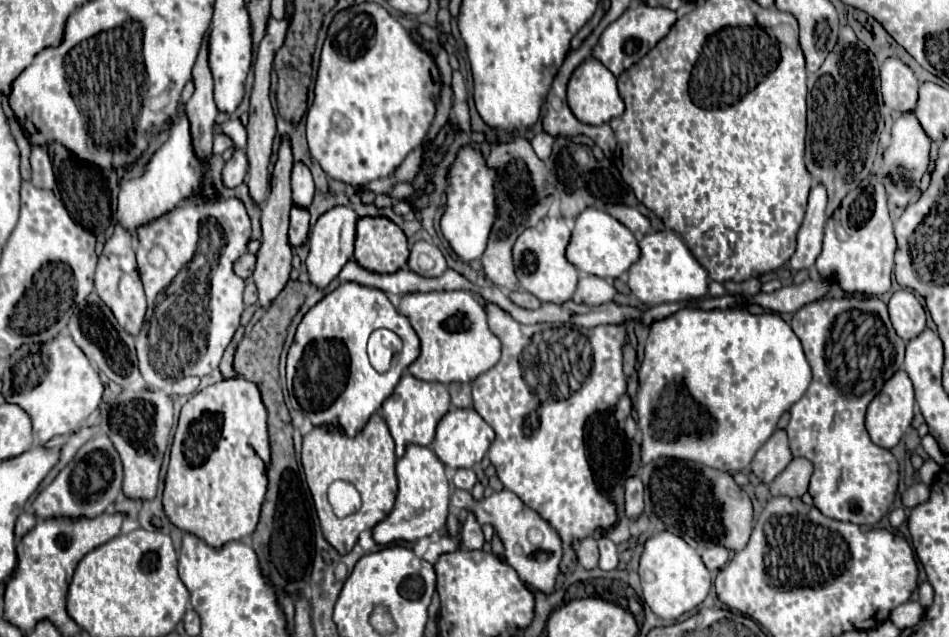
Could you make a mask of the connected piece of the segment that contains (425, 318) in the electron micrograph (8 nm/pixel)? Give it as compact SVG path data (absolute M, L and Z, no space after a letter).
M468 291L408 293L400 299L398 311L410 319L422 343L420 357L408 367L416 379L440 381L444 385L454 381L470 383L500 359L500 341L486 323L486 311Z

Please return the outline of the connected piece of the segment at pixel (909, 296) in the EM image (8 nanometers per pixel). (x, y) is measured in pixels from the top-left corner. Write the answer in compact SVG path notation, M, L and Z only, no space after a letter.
M904 289L896 291L888 301L888 313L894 331L904 341L914 339L918 333L926 329L926 313L912 291L904 291Z

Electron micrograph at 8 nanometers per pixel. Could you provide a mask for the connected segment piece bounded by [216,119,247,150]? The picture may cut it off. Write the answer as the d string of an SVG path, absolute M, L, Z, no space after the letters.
M240 119L226 121L226 123L222 123L220 127L216 127L216 131L222 131L222 133L228 135L234 142L236 149L245 149L247 143L246 129L244 129L244 125L240 123Z

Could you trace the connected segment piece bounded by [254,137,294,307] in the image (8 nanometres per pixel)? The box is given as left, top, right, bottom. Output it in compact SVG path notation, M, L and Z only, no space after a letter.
M284 137L278 153L278 161L274 165L274 175L272 175L272 189L262 205L262 245L260 251L256 253L256 269L254 269L254 283L258 287L260 295L260 305L268 305L278 297L278 293L284 289L288 283L290 275L290 261L292 261L292 247L288 243L288 213L292 209L292 195L290 195L290 171L292 171L292 151L290 151L290 141Z

